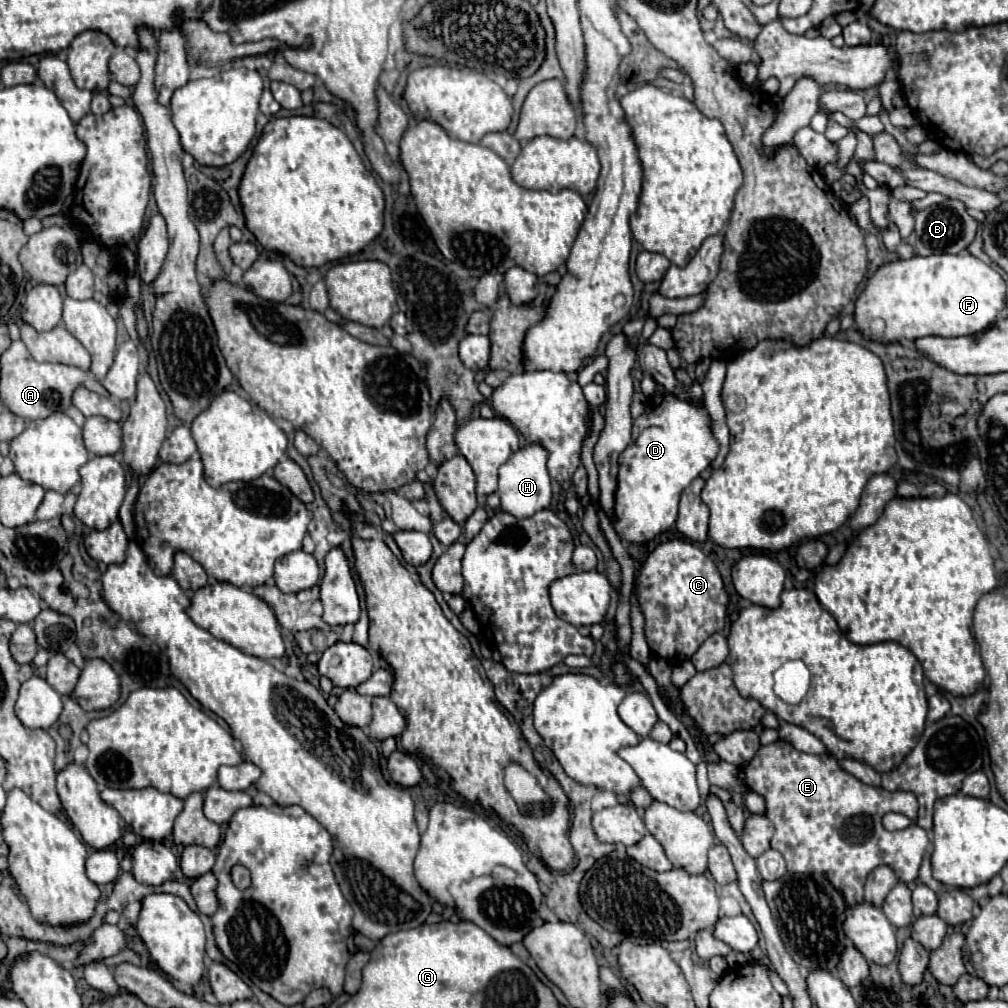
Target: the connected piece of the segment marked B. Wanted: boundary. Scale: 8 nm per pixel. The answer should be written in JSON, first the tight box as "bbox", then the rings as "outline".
{"bbox":[915,199,977,255],"outline":[[[947,199],[939,205],[931,205],[915,215],[915,253],[933,255],[933,253],[963,253],[973,243],[977,233],[977,219],[967,213],[967,207],[957,199]]]}

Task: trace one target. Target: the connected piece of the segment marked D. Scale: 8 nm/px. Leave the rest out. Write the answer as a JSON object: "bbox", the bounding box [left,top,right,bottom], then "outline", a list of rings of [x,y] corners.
{"bbox":[615,385,719,543],"outline":[[[657,385],[655,395],[649,399],[645,413],[633,421],[631,445],[619,457],[619,485],[615,493],[615,531],[619,537],[631,543],[645,543],[657,537],[659,533],[671,529],[677,519],[677,505],[681,491],[709,467],[719,451],[719,443],[713,437],[713,421],[705,405],[693,405],[679,399],[675,393],[669,393],[663,385]]]}

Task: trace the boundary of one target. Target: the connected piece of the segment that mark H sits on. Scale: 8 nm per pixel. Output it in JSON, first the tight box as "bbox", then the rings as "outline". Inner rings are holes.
{"bbox":[497,445,551,519],"outline":[[[527,445],[519,449],[501,465],[499,469],[499,489],[497,495],[501,497],[501,509],[515,515],[517,519],[531,517],[533,513],[547,509],[551,503],[551,479],[547,473],[547,451],[539,445]]]}

